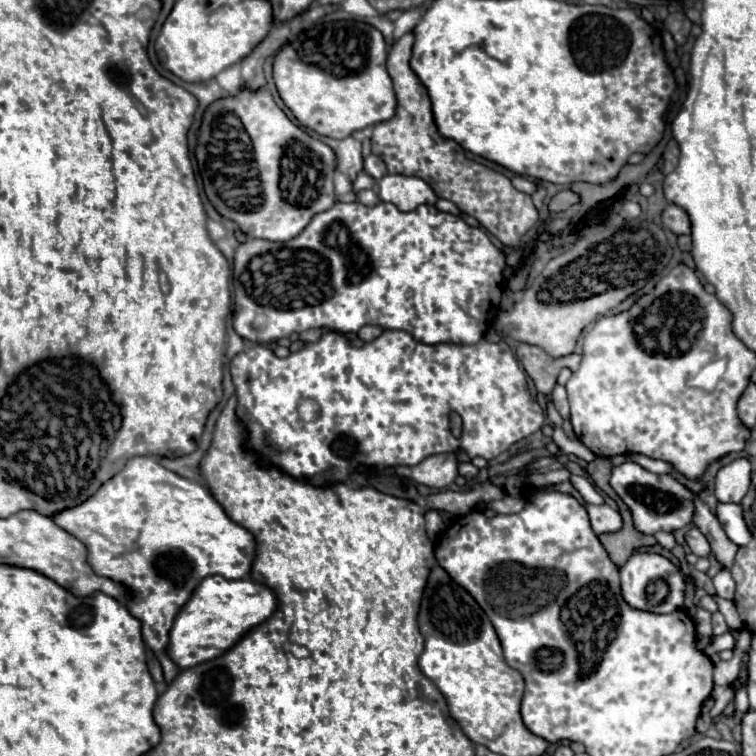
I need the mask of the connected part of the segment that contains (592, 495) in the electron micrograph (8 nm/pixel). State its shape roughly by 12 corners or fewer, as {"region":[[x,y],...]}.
{"region":[[572,475],[572,483],[590,505],[602,505],[604,497],[588,479]]}

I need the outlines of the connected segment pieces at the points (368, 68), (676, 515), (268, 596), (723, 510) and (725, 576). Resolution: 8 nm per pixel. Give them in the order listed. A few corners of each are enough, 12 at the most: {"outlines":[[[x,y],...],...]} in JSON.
{"outlines":[[[318,23],[272,75],[310,131],[344,139],[396,111],[386,43]],[[628,461],[610,485],[640,533],[694,521],[698,493]],[[206,577],[178,611],[178,669],[228,651],[276,599],[250,579]],[[720,503],[716,515],[728,539],[750,545],[740,505]],[[726,567],[712,577],[718,597],[732,599],[734,579]]]}

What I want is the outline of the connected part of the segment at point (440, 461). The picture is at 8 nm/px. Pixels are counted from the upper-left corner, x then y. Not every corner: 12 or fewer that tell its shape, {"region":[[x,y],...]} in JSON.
{"region":[[454,453],[430,455],[414,467],[398,465],[400,477],[442,489],[454,483]]}

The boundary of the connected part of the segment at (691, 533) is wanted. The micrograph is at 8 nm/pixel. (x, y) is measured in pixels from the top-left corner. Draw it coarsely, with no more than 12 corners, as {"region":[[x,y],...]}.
{"region":[[690,527],[686,543],[694,555],[708,557],[710,543],[700,529]]}

